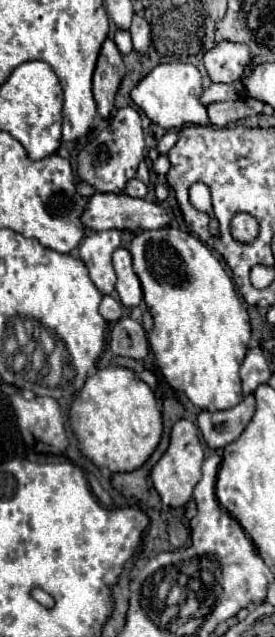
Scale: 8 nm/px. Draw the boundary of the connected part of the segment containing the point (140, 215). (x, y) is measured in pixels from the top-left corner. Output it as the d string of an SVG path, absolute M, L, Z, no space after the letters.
M97 193L89 199L83 223L93 231L147 231L165 227L169 223L169 215L159 203L151 203L147 199L133 199L123 193Z

